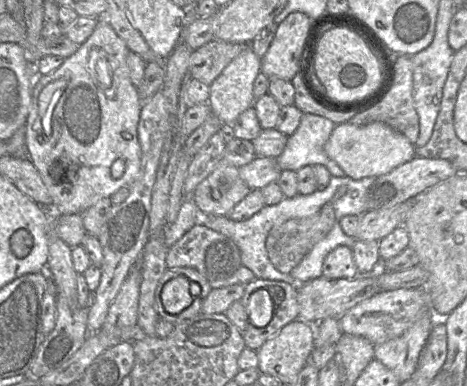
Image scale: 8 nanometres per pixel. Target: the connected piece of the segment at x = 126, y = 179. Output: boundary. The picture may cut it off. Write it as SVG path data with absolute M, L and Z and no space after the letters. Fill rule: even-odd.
M105 16L97 18L98 22L91 36L79 46L78 50L66 58L55 71L35 77L32 87L32 100L26 120L26 147L31 160L47 188L52 207L56 215L80 214L95 205L103 198L110 198L120 188L129 188L138 178L141 168L141 147L137 128L140 119L141 99L137 87L130 79L127 65L129 49L126 43L117 35ZM98 59L106 59L111 82L115 84L115 95L112 99L106 97L104 89L97 82L99 69ZM129 133L129 139L123 137ZM117 159L125 162L124 172L114 178L111 175L112 164ZM50 167L62 168L62 179L56 179L50 174Z

